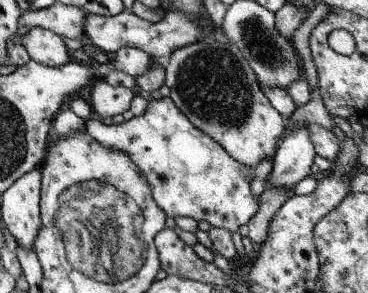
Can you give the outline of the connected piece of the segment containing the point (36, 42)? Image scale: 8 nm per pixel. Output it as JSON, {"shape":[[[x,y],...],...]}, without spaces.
{"shape":[[[42,27],[31,28],[22,35],[21,45],[32,61],[44,66],[62,67],[72,61],[62,37]]]}

